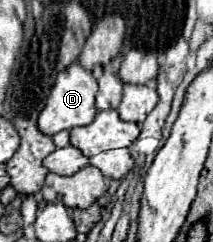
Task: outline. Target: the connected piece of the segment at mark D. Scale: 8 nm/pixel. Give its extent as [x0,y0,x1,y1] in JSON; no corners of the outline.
[36,62,98,136]

